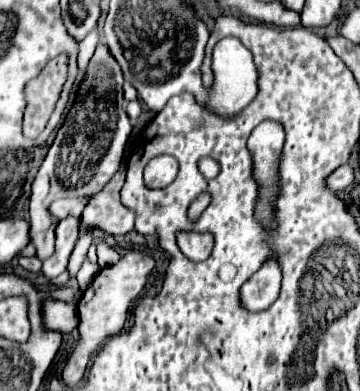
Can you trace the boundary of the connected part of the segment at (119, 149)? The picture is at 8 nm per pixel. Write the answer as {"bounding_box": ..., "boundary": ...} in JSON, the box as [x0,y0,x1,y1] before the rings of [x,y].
{"bounding_box":[29,45,133,259],"boundary":[[[97,45],[97,51],[85,71],[85,79],[79,85],[79,91],[89,91],[85,101],[77,101],[75,113],[79,117],[79,123],[65,123],[57,131],[57,137],[31,185],[29,237],[39,259],[47,259],[55,251],[57,219],[49,215],[49,203],[65,197],[93,199],[117,173],[123,159],[125,143],[133,129],[125,113],[123,73],[105,45]]]}

